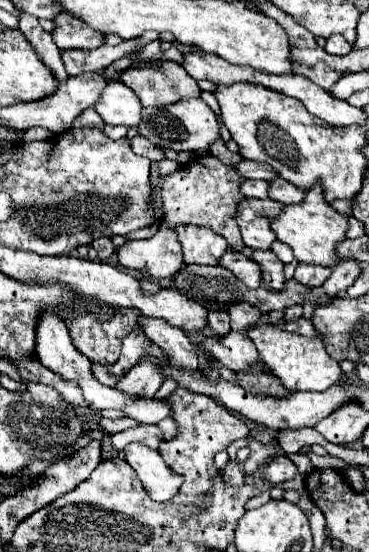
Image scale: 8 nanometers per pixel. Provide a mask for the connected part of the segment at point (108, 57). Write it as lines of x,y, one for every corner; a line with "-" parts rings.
148,31
144,33
144,36
136,38
136,40
124,40
118,46
102,44
94,50
64,50
62,60
64,60
64,66
70,76
78,76
84,72
102,72
114,60
132,54
136,50
136,46
149,44
158,39
158,36
158,32

